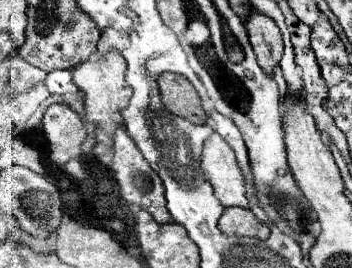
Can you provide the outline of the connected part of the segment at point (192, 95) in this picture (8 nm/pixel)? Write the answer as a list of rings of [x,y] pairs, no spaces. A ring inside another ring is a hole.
[[[162,74],[158,80],[160,92],[162,92],[162,104],[174,112],[176,116],[182,116],[194,124],[206,122],[206,112],[200,106],[200,96],[196,96],[196,88],[178,74]]]

